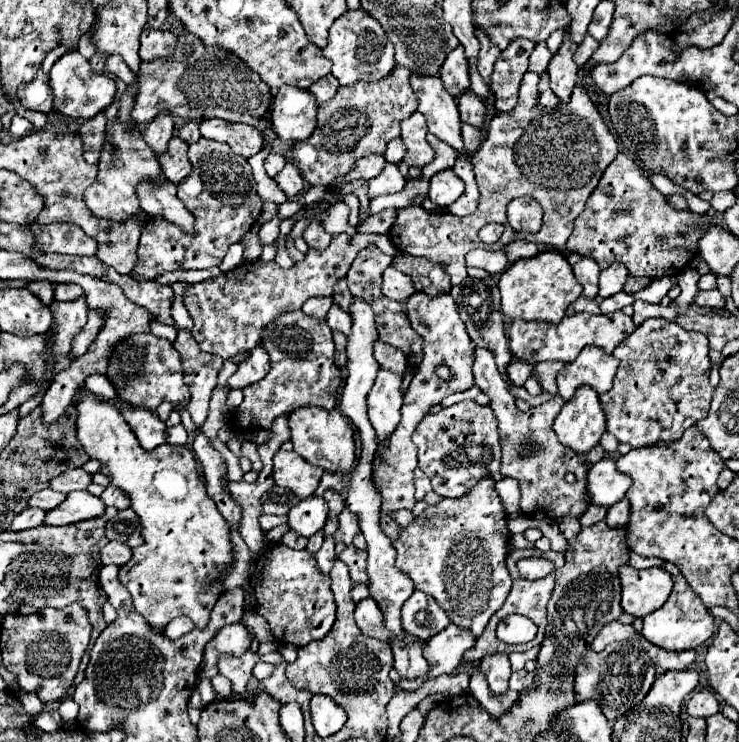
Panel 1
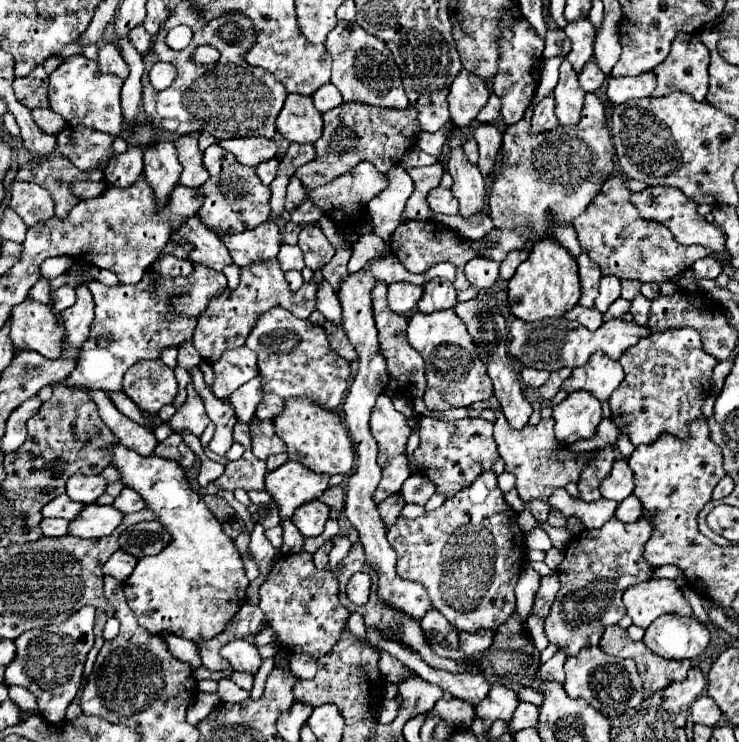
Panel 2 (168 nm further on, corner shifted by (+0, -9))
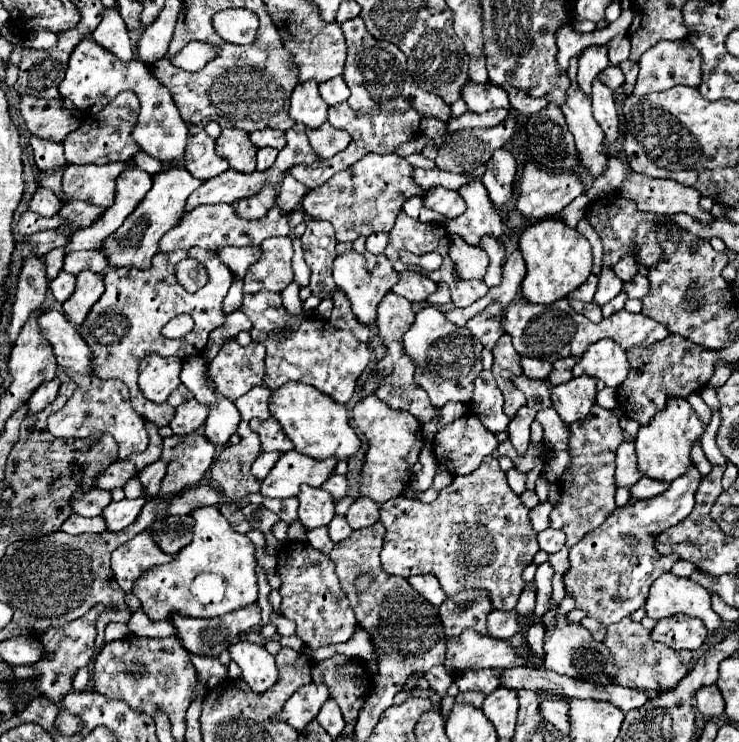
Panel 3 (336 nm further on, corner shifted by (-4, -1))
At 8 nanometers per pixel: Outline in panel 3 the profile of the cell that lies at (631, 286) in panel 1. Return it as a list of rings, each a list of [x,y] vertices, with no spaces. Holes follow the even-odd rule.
[[[622,257],[622,261],[618,261],[618,265],[614,265],[614,273],[622,281],[632,281],[638,275],[638,263],[634,261],[634,257]]]

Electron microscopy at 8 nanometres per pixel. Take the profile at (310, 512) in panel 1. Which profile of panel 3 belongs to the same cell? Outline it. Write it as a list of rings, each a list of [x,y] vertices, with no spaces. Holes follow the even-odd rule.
[[[302,485],[298,501],[300,501],[298,519],[306,529],[316,529],[316,527],[328,525],[332,521],[334,499],[324,489],[314,489],[314,487]]]

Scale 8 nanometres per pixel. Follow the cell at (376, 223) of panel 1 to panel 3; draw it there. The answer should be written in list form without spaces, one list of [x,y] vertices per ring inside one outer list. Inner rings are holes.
[[[310,219],[300,239],[302,239],[306,263],[310,265],[312,271],[310,277],[312,295],[320,299],[332,299],[332,293],[336,289],[332,279],[332,261],[336,257],[334,247],[338,243],[334,235],[334,227],[326,221]]]

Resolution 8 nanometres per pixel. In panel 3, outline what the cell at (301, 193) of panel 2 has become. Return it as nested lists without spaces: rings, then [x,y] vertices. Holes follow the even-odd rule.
[[[286,175],[282,179],[280,185],[280,193],[276,199],[276,205],[284,211],[284,213],[292,213],[304,199],[304,195],[308,193],[308,187],[302,185],[300,181],[296,181],[292,175]]]

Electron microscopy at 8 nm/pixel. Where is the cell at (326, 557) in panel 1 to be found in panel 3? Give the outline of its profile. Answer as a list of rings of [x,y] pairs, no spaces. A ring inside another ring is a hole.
[[[328,527],[310,529],[308,535],[306,535],[306,541],[308,541],[314,549],[322,551],[324,555],[328,555],[328,553],[332,551],[332,547],[334,547],[334,543],[332,543],[332,539],[330,539],[330,535],[328,535]]]

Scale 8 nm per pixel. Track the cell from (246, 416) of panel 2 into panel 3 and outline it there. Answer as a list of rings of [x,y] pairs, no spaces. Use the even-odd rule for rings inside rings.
[[[254,385],[248,393],[244,393],[242,397],[238,397],[234,401],[234,405],[238,407],[242,419],[250,421],[254,417],[258,417],[258,419],[270,417],[268,401],[270,401],[270,389],[264,387],[264,385]]]

